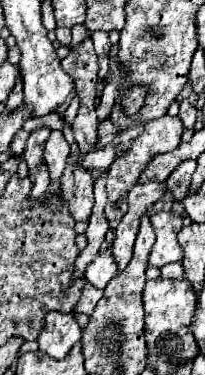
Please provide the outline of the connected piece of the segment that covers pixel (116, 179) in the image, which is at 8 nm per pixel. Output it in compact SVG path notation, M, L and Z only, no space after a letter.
M165 115L165 117L157 119L157 121L149 121L149 123L145 123L143 133L133 141L131 149L129 149L123 157L119 157L119 159L113 161L113 165L111 165L109 171L107 171L107 185L105 185L105 187L107 187L105 217L107 217L109 221L111 221L111 219L121 219L121 217L125 215L125 211L127 211L127 201L125 201L125 197L127 197L129 189L137 185L137 177L141 175L143 167L149 163L149 159L151 159L153 155L173 151L173 149L179 145L179 141L181 141L181 133L183 133L183 125L181 125L181 119L179 119L177 115Z

